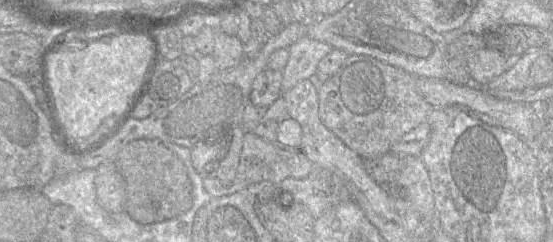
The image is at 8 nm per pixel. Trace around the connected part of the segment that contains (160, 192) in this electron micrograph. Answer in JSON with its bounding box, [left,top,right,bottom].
[114,139,193,224]

